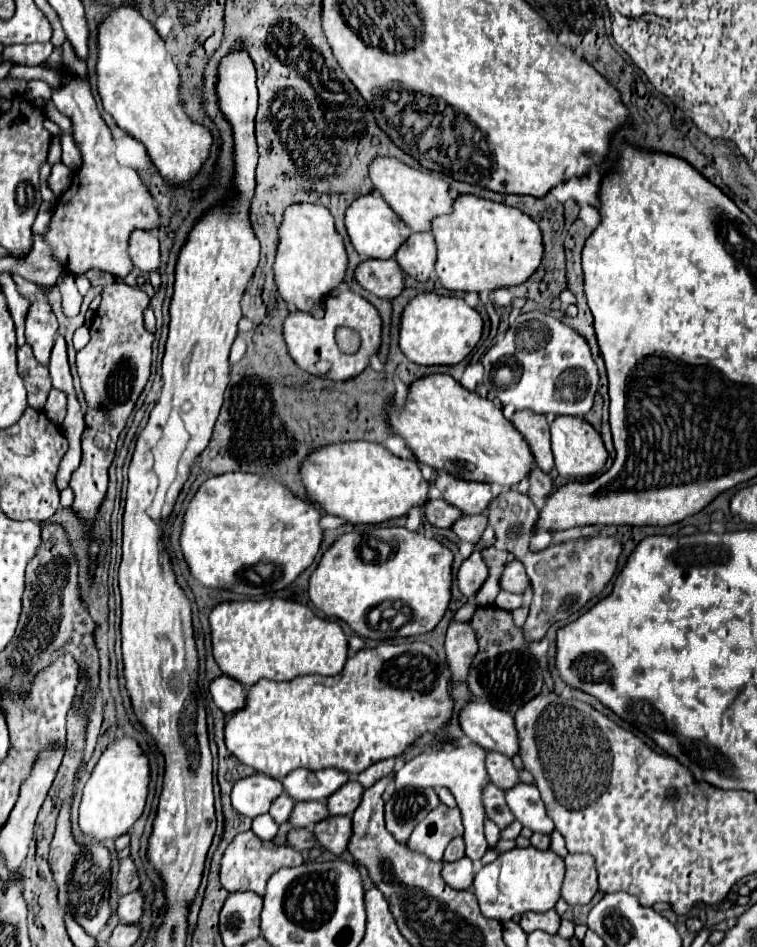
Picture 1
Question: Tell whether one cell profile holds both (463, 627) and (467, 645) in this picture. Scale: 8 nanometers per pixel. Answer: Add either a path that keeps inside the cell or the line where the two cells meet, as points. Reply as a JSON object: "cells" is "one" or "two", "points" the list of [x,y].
{"cells":"one","points":[[468,635]]}

